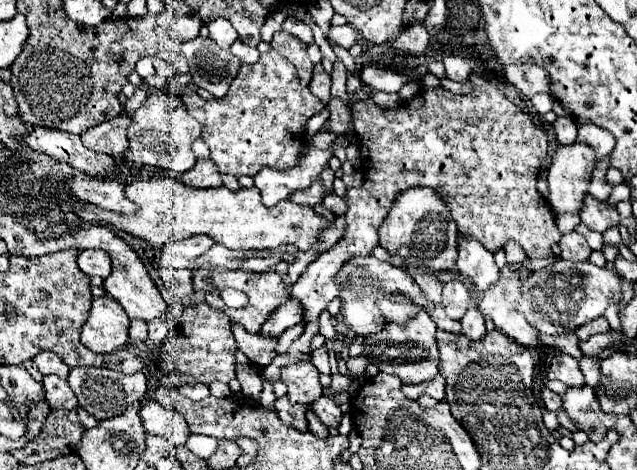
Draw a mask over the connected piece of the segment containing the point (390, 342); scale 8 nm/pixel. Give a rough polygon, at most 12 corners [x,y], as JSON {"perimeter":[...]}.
{"perimeter":[[419,311],[363,337],[363,353],[403,385],[439,371],[435,323]]}

